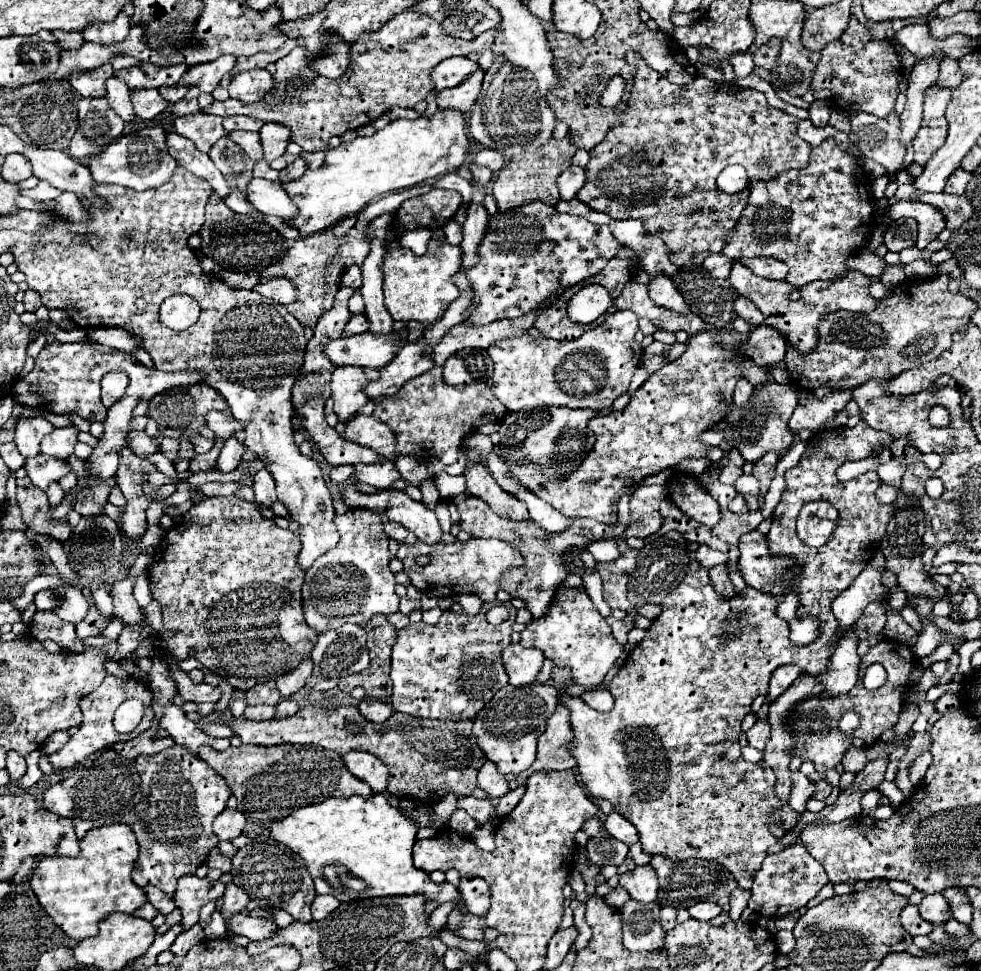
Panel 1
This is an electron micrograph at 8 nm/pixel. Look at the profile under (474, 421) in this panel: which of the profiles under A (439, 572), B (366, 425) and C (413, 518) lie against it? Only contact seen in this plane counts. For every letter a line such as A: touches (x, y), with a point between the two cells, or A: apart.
A: apart
B: touches (390, 428)
C: apart

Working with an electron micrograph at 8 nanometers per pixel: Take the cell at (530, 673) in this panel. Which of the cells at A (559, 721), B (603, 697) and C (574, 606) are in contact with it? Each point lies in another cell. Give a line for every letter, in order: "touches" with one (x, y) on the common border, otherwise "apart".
A: apart
B: apart
C: touches (533, 648)

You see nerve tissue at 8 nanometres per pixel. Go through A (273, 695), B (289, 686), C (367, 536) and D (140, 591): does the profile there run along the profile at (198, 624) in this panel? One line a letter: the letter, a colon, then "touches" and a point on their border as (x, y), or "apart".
A: touches (257, 684)
B: touches (292, 670)
C: touches (302, 607)
D: touches (149, 585)

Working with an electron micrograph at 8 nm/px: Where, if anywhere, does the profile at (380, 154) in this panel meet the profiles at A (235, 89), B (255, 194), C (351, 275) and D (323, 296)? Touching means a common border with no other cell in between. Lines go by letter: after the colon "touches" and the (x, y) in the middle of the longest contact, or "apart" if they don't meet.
A: apart
B: touches (292, 202)
C: apart
D: touches (316, 232)

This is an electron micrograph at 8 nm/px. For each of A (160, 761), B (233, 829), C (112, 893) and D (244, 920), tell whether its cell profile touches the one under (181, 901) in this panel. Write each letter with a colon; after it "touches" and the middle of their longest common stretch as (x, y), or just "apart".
A: touches (179, 878)
B: apart
C: apart
D: apart

